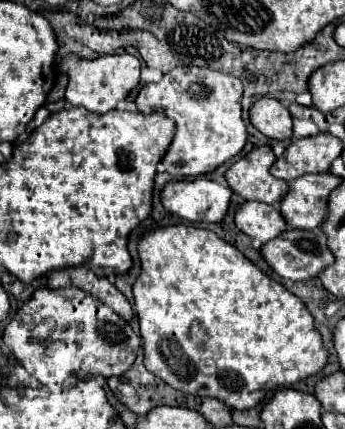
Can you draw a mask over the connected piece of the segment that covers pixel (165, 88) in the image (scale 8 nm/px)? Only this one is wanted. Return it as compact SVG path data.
M173 68L157 84L147 84L137 94L137 106L144 114L165 112L177 122L177 134L163 156L163 164L173 178L197 178L217 170L227 160L239 156L247 144L247 126L241 112L243 84L239 78L215 70Z

